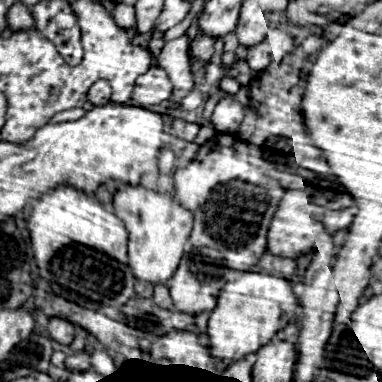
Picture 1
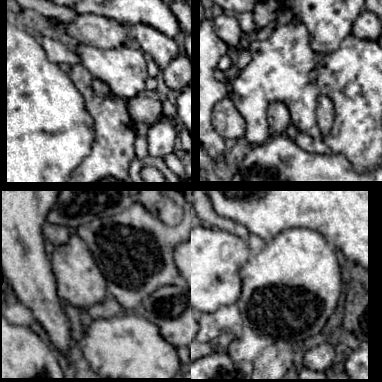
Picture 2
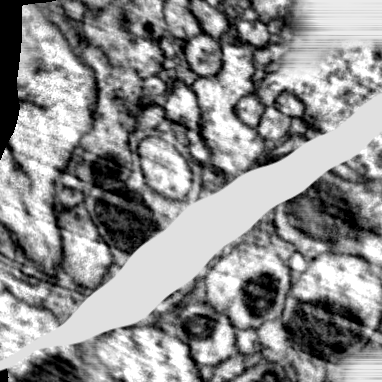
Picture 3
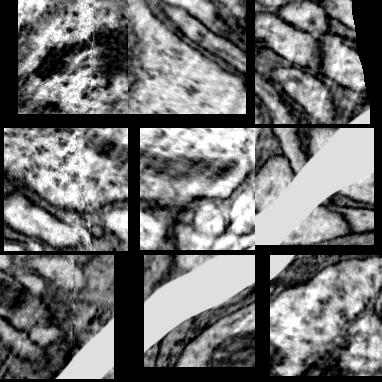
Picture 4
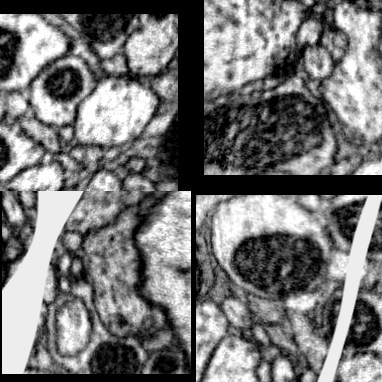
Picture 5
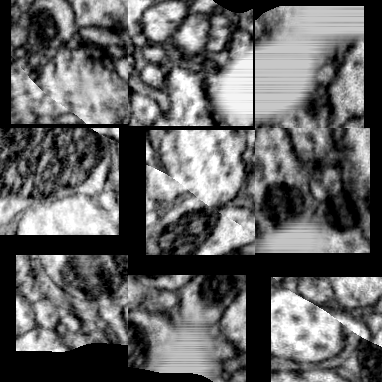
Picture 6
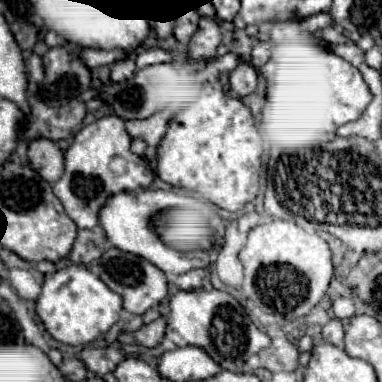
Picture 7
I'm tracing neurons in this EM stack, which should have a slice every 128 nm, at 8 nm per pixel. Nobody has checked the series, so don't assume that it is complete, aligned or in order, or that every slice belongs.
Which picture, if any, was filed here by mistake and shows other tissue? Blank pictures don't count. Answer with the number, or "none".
4

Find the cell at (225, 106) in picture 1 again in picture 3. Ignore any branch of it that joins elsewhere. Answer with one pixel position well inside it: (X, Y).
(182, 108)

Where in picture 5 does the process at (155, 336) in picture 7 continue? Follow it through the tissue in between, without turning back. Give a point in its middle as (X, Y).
(42, 133)

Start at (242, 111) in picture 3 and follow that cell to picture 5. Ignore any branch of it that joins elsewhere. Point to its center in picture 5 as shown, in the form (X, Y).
(333, 40)

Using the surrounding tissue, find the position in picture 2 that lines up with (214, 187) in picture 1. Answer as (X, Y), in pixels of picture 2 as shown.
(161, 231)

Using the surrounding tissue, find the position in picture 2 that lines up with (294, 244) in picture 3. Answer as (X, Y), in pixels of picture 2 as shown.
(242, 225)

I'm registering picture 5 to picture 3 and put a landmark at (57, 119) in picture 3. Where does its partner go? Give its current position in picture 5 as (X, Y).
(161, 274)

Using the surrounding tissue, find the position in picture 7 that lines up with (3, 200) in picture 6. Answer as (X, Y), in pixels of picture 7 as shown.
(353, 228)

